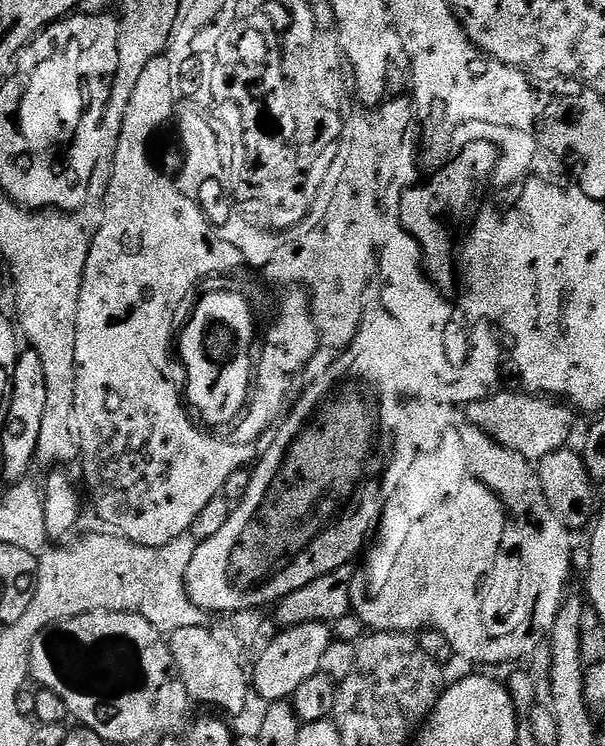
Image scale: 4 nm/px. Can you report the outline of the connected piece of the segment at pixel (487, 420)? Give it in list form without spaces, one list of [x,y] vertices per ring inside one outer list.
[[[501,390],[466,405],[467,423],[484,432],[494,443],[509,448],[529,462],[538,462],[546,454],[565,447],[572,436],[573,409],[567,403],[543,394],[529,394],[523,390]]]

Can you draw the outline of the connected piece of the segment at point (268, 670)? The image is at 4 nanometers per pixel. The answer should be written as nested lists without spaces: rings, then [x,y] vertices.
[[[303,624],[277,631],[277,636],[265,646],[256,660],[256,669],[251,669],[250,684],[264,702],[288,700],[298,686],[312,675],[320,672],[322,654],[333,641],[332,630],[326,624]]]

